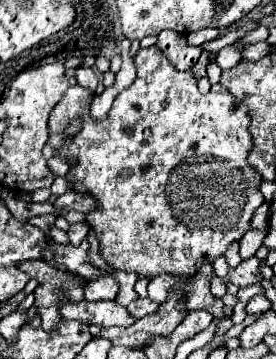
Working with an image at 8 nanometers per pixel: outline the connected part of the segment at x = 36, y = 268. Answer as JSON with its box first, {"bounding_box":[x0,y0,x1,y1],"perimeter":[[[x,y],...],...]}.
{"bounding_box":[21,260,83,332],"perimeter":[[[43,260],[25,262],[21,264],[21,270],[31,274],[31,278],[39,280],[41,284],[35,290],[35,308],[43,320],[43,328],[51,332],[61,322],[61,316],[57,312],[59,300],[69,298],[73,302],[81,302],[83,286],[79,284],[79,278],[75,274],[59,272]]]}

